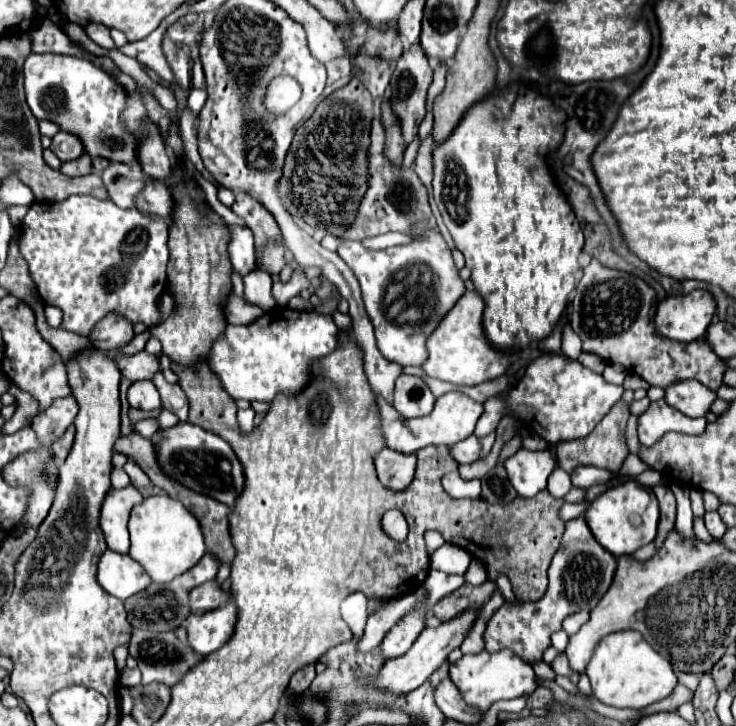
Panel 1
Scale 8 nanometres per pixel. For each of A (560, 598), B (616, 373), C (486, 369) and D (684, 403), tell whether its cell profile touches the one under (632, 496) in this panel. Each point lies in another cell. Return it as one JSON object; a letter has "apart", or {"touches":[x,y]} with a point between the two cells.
{"A":{"touches":[596,539]},"B":"apart","C":"apart","D":"apart"}

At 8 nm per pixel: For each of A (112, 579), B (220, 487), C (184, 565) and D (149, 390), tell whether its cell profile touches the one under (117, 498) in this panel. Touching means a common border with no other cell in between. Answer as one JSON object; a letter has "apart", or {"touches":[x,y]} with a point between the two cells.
{"A":{"touches":[117,551]},"B":"apart","C":{"touches":[127,526]},"D":"apart"}

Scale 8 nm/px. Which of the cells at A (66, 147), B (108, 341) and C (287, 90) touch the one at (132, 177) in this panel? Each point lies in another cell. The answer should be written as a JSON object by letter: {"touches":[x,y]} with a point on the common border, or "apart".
{"A":"apart","B":"apart","C":"apart"}

